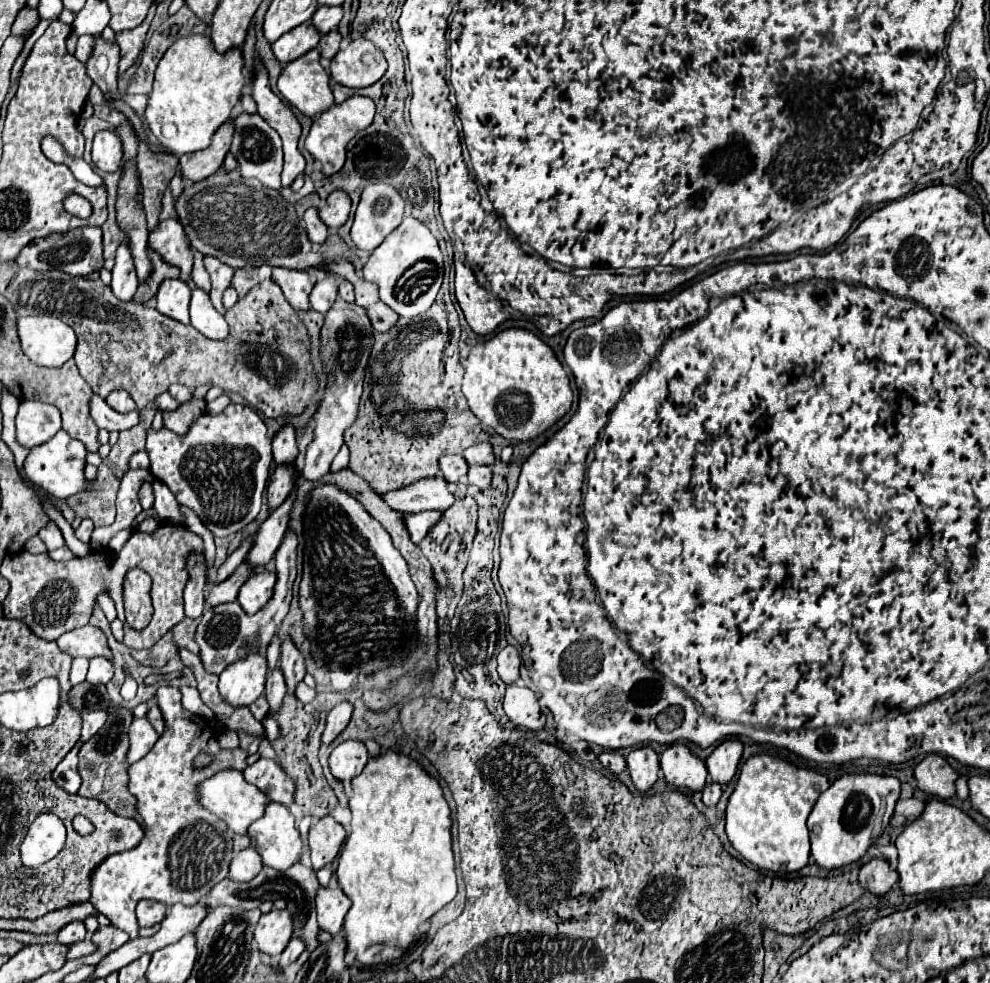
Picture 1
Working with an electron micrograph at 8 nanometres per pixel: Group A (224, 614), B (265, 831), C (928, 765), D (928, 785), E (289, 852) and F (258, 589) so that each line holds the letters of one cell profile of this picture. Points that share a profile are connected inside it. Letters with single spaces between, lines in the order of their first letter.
A
B E
C D
F

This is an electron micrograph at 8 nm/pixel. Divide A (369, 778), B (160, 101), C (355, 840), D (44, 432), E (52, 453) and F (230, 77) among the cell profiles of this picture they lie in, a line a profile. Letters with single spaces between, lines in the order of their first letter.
A C
B F
D
E

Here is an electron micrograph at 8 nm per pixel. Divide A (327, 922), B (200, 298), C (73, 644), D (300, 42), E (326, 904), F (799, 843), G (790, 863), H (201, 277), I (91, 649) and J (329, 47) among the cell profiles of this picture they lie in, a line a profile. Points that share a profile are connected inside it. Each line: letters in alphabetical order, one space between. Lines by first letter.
A E
B
C I
D
F G
H
J

